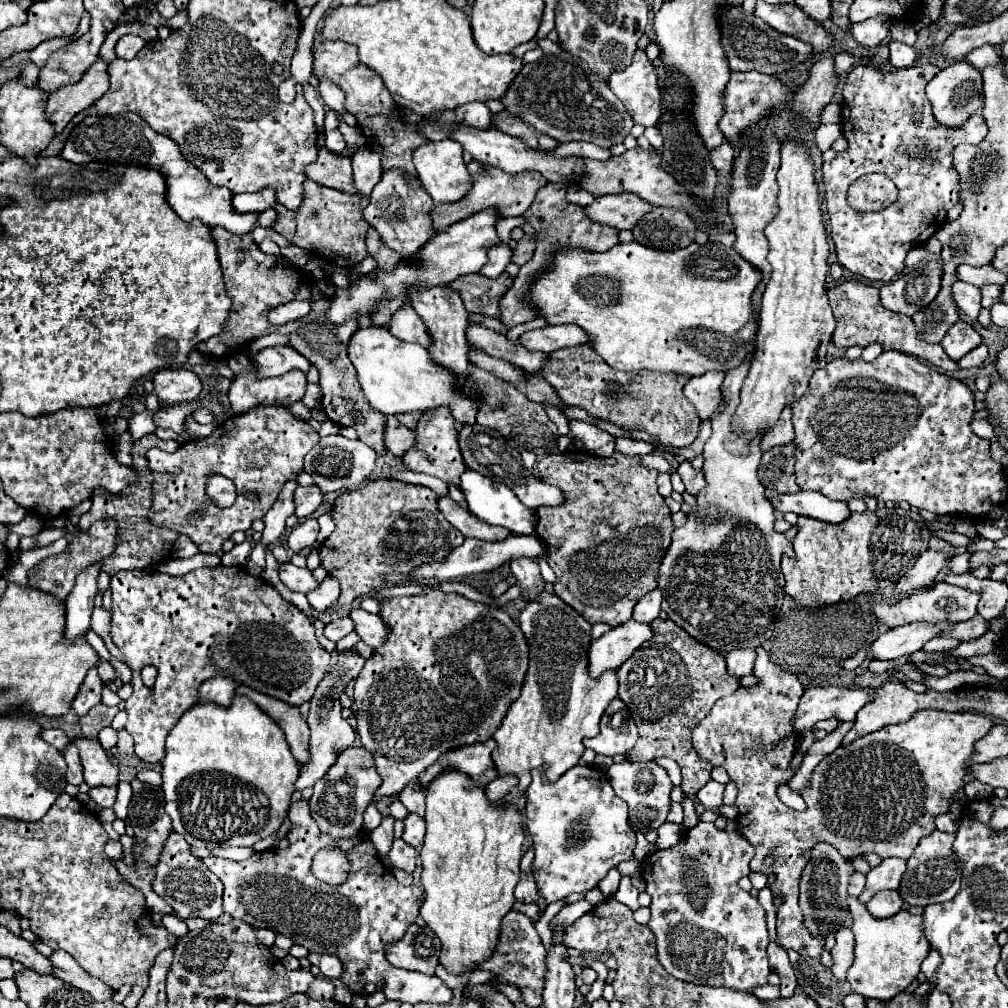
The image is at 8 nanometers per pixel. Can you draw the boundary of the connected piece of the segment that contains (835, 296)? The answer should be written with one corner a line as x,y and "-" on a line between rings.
843,281
843,283
835,285
833,289
829,289
829,301
833,307
835,321
837,321
837,327
833,333
835,347
849,349
853,345
867,347
871,343
881,343
883,349
893,349
893,351
901,351
907,355
915,355
915,357
925,359
927,363
939,367
945,373
953,373
959,369
957,363
945,355
941,345
929,345
917,337
915,323
911,321
911,317
891,313
889,309
885,309
879,303
879,289
877,287
871,287
871,285
865,285
859,281

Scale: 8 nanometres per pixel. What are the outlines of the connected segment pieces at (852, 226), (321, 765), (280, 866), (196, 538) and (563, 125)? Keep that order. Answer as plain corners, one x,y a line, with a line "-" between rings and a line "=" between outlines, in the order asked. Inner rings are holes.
857,65
857,67
853,67
853,71
847,75
847,81
845,81
845,87
843,87
843,113
841,113
841,131
843,131
843,135
845,135
845,139
849,141
849,149
847,151
843,151
843,153
839,153
831,163
825,163
823,165
823,183
825,183
825,205
827,205
827,213
829,213
829,223
831,223
831,239
833,239
833,243
835,243
835,253
837,253
837,261
845,267
845,269
849,269
851,273
855,273
855,275
861,275
861,277
865,277
865,279
869,279
869,281
891,281
895,275
899,275
903,269
905,269
905,265
903,265
903,261
905,261
905,255
913,249
913,247
919,247
919,245
923,245
929,237
933,237
945,223
947,223
947,211
959,201
959,173
955,171
955,167
953,167
953,149
959,145
959,143
971,143
971,145
975,145
975,143
979,143
983,137
985,137
985,121
983,121
983,117
981,115
971,115
961,127
957,127
957,129
945,129
945,127
941,127
941,123
937,123
937,119
933,119
933,111
931,111
931,103
929,103
929,99
927,99
927,95
925,95
925,87
927,87
927,83
935,77
939,73
939,69
935,67
935,65
915,65
915,67
909,67
909,69
897,69
897,71
881,71
881,69
877,69
877,67
873,67
873,65
-
865,173
883,173
883,175
887,175
891,181
895,181
895,185
897,185
897,189
899,189
899,199
891,205
891,207
887,207
887,209
883,209
883,211
879,211
879,213
857,213
855,209
851,209
849,205
847,205
847,189
849,189
849,185
855,181
855,179
859,179
861,175
865,175
=
345,649
343,653
339,653
337,663
333,665
333,669
319,683
319,687
317,687
313,699
311,699
311,711
309,711
309,717
307,717
307,725
311,729
311,747
309,747
311,761
307,765
301,765
301,773
299,773
299,779
295,783
295,789
313,787
315,781
319,781
321,777
325,777
327,769
335,763
337,755
343,749
347,749
347,747
353,745
355,731
341,717
341,701
339,701
339,697
347,689
347,685
357,679
357,675
361,673
363,665
365,665
365,659
361,655
357,655
353,649
=
301,799
291,805
289,809
289,819
293,823
293,829
289,833
289,847
285,851
279,849
267,849
263,853
255,853
245,861
227,861
227,859
217,859
217,857
207,857
203,859
205,867
215,873
221,883
223,883
223,911
229,913
233,919
241,919
249,923
251,927
265,927
275,933
281,933
293,943
303,945
311,953
329,953
335,955
343,961
345,975
341,975
341,981
347,985
347,989
355,995
371,995
377,991
377,979
383,979
383,995
387,999
395,999
401,1003
449,1003
451,1001
451,989
439,979
439,977
427,977
417,971
399,971
393,969
393,965
385,957
385,947
389,943
395,943
405,935
407,927
415,921
419,915
419,897
423,891
417,885
405,887
401,885
389,867
385,867
377,855
377,849
373,847
369,839
369,831
361,829
353,839
329,839
323,831
319,831
311,811
309,811
309,801
-
327,845
339,845
347,851
349,861
351,861
351,873
349,879
343,885
327,885
319,879
313,877
311,873
311,859
317,853
317,849
323,849
=
257,405
245,413
233,415
231,419
227,419
221,425
217,425
215,431
207,439
189,441
189,443
181,445
175,453
165,453
161,449
149,449
145,453
147,467
153,473
153,505
149,509
149,519
157,527
169,527
177,533
189,535
201,553
217,553
221,549
221,545
235,531
247,531
255,519
261,519
271,509
281,487
289,479
297,479
297,473
303,469
303,457
317,441
319,441
319,433
309,423
293,417
287,407
-
207,473
219,473
235,483
239,495
237,495
233,507
219,509
209,501
209,497
205,495
-
247,493
255,493
259,497
259,501
255,503
255,501
247,499
=
567,51
557,55
543,55
535,63
523,65
513,85
501,99
505,109
521,117
537,131
547,133
559,143
589,141
603,149
623,143
631,133
631,115
623,103
613,95
607,81
593,75
589,65

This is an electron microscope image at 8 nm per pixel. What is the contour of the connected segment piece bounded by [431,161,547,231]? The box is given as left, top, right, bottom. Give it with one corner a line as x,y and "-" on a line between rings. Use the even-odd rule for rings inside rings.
471,161
469,163
469,173
473,177
473,187
471,191
457,203
437,203
437,207
431,211
431,217
433,217
433,227
435,231
445,231
449,225
469,217
469,215
475,215
483,209
497,209
499,211
499,217
517,217
517,215
523,215
533,199
535,199
535,193
547,183
543,179
541,173
535,173
535,171
525,171
525,173
519,173
519,175
509,175
497,167
489,167
489,165
481,165
477,161

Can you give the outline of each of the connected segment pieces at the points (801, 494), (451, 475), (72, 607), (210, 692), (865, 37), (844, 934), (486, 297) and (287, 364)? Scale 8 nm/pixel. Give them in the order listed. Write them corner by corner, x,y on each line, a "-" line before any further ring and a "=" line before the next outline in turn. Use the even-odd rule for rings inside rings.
797,491
793,495
777,495
777,511
793,511
797,515
813,517
823,523
841,523
851,515
849,505
842,501
825,499
819,491
=
439,407
435,411
423,413
423,419
417,425
415,435
417,435
417,443
409,453
405,453
401,457
403,465
407,469
411,469
411,471
427,473
427,475
433,475
433,477
445,481
447,485
457,485
459,487
459,481
461,481
459,477
465,471
465,463
463,463
463,455
461,455
459,445
457,445
455,419
449,415
449,409
447,407
=
103,559
85,567
85,571
81,571
77,575
75,587
69,593
69,597
65,599
65,609
67,609
65,637
69,641
73,641
75,637
83,635
89,629
93,599
99,591
97,589
97,577
99,577
99,571
101,571
101,563
103,563
=
213,677
213,679
209,679
209,681
205,681
203,685
201,685
201,689
199,689
199,693
201,693
201,703
205,703
205,701
213,701
213,703
217,703
217,705
221,705
221,707
229,707
231,705
231,701
233,701
233,697
235,697
235,689
237,689
237,681
235,679
229,679
229,677
=
877,15
863,23
853,23
853,27
849,29
849,35
865,47
879,47
887,37
887,29
889,29
887,17
=
841,927
837,933
835,933
835,947
831,951
833,959
835,959
835,965
831,967
833,975
837,979
845,979
847,977
847,969
851,967
853,963
853,931
849,927
=
503,273
499,279
485,279
483,275
463,275
461,279
455,279
451,287
461,295
465,309
469,313
479,313
479,315
489,315
489,317
499,317
499,301
505,295
505,291
511,287
513,277
=
289,345
281,347
265,347
261,351
257,351
251,359
253,369
257,373
257,377
265,379
265,377
279,377
289,373
291,369
301,369
301,371
309,371
311,363
299,355
297,351
293,351

